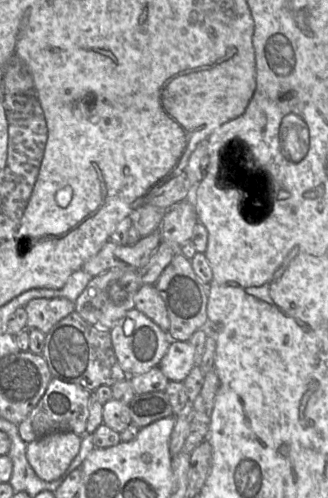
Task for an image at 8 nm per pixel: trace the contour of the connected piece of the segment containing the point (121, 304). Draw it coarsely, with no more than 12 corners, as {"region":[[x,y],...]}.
{"region":[[138,270],[91,278],[75,301],[87,322],[111,330],[135,308]]}

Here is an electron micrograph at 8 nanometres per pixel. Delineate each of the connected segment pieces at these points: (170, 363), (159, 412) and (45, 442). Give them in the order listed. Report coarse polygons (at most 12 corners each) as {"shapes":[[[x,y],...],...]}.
{"shapes":[[[173,340],[158,367],[183,382],[194,365],[191,343]],[[165,391],[135,394],[129,403],[139,428],[173,415]],[[68,431],[27,443],[36,475],[60,478],[80,450],[82,436]]]}

